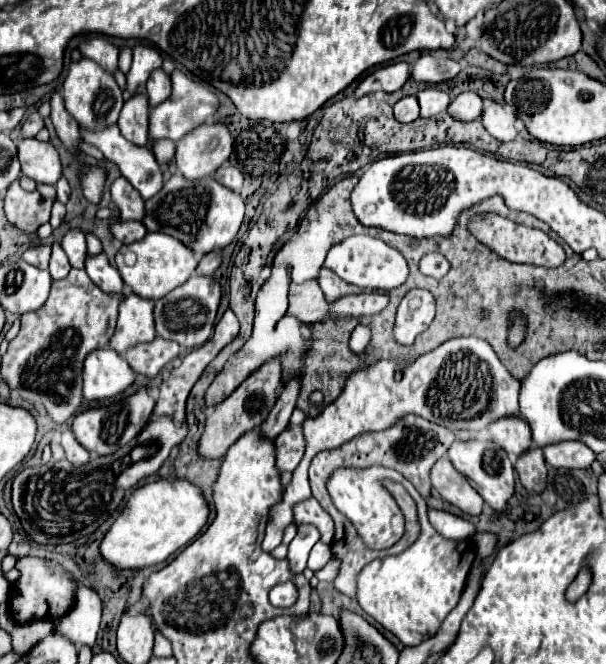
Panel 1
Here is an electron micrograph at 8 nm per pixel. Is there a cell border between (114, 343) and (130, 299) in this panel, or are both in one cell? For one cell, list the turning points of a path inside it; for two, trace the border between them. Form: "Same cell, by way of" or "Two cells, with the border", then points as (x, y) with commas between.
Same cell, by way of (128, 322)

